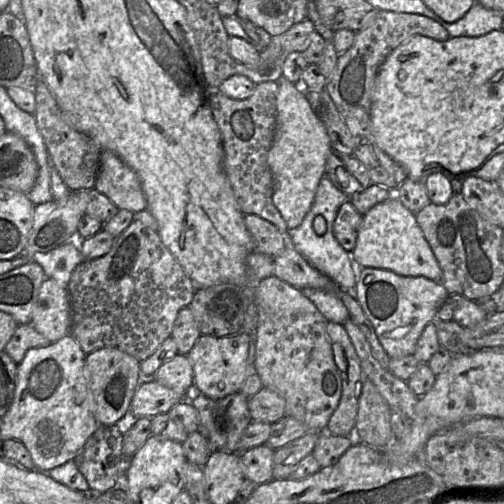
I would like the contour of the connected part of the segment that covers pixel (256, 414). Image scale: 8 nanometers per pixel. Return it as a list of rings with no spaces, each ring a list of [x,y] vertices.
[[[262,387],[247,399],[252,422],[274,423],[285,417],[285,401],[277,393]]]

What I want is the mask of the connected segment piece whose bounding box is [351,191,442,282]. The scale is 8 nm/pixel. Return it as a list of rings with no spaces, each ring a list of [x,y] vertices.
[[[393,195],[363,215],[353,259],[363,267],[386,269],[401,276],[424,276],[441,282],[442,270],[419,227],[415,214]]]

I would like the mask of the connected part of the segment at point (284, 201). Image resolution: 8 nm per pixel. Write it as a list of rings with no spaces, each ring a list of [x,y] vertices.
[[[282,77],[277,82],[276,130],[268,152],[268,165],[273,176],[272,200],[288,229],[294,229],[301,224],[312,206],[332,147],[324,124],[311,109],[300,84]]]

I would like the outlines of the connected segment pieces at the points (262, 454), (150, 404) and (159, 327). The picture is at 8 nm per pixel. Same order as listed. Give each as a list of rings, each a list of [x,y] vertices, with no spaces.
[[[266,444],[240,452],[240,461],[244,475],[255,484],[271,481],[274,450]]]
[[[153,378],[145,379],[135,390],[129,418],[152,418],[158,414],[167,413],[185,397],[186,395],[178,394]]]
[[[138,220],[114,239],[108,253],[81,262],[67,288],[72,310],[70,335],[82,351],[88,355],[104,347],[116,348],[139,362],[171,336],[178,312],[190,304],[195,292],[158,232]]]

